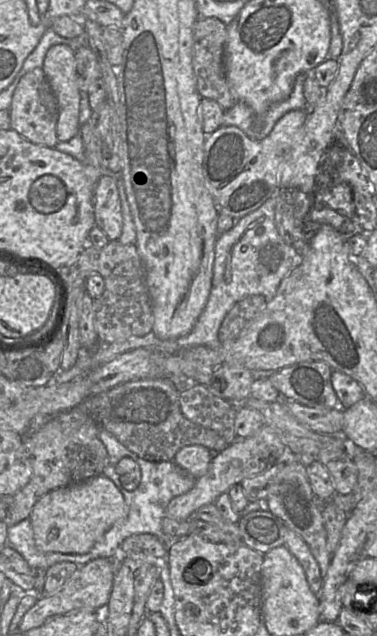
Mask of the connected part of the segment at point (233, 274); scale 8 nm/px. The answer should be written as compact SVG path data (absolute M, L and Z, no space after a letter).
M276 193L255 211L236 219L232 229L219 234L215 243L210 295L205 308L189 333L171 340L160 340L151 331L142 337L130 337L110 344L100 344L93 349L88 359L77 359L75 365L67 371L54 373L52 383L69 382L125 352L141 347L160 353L178 353L196 346L218 347L221 344L218 339L220 325L232 307L238 301L251 295L262 295L268 300L272 299L281 281L293 269L296 255L299 253L286 244L277 231L274 221L277 203L278 194Z

